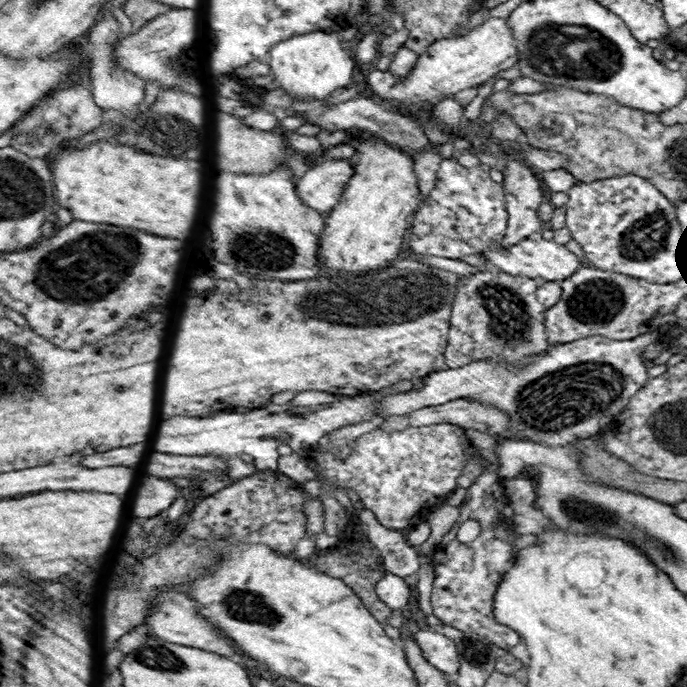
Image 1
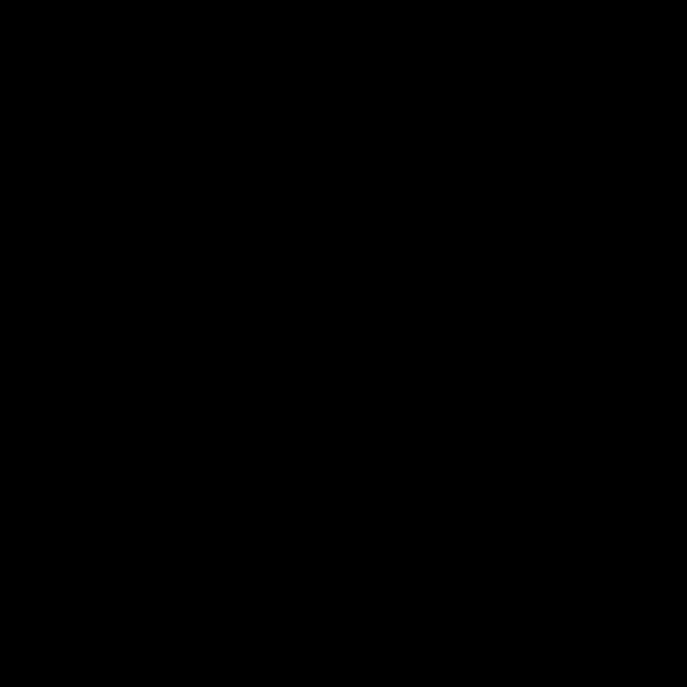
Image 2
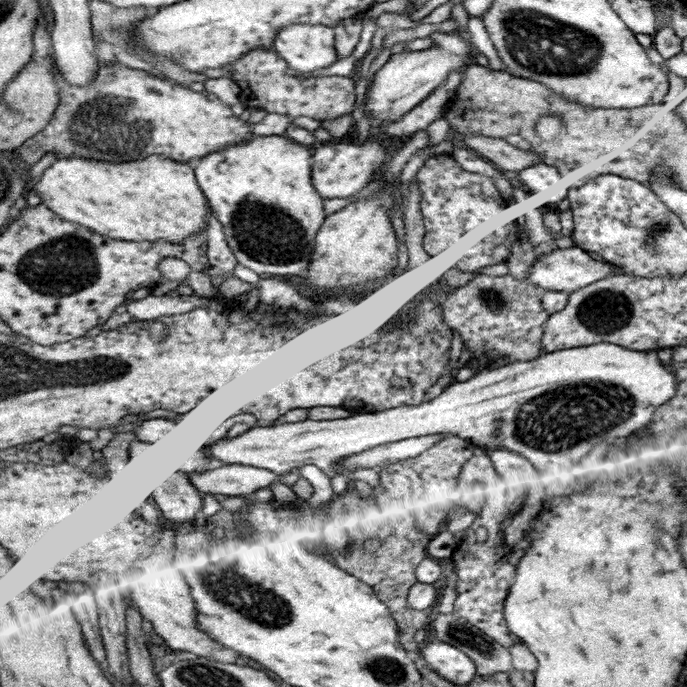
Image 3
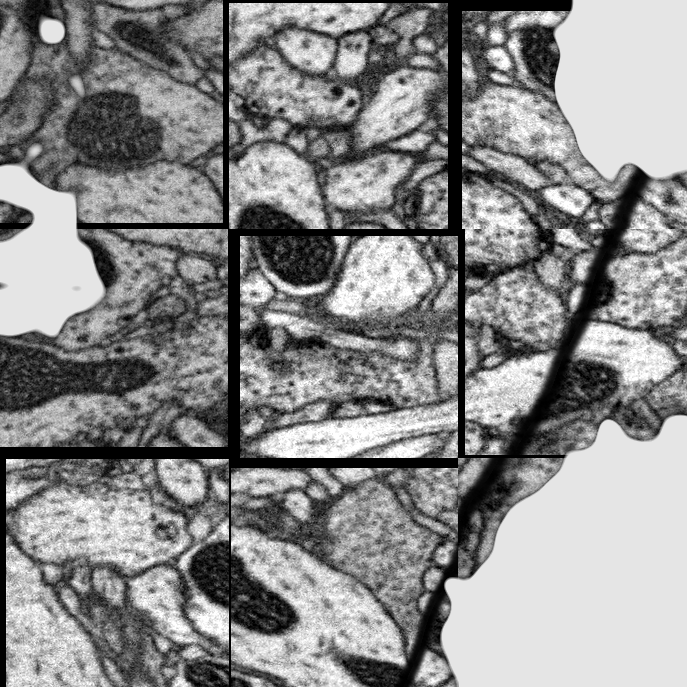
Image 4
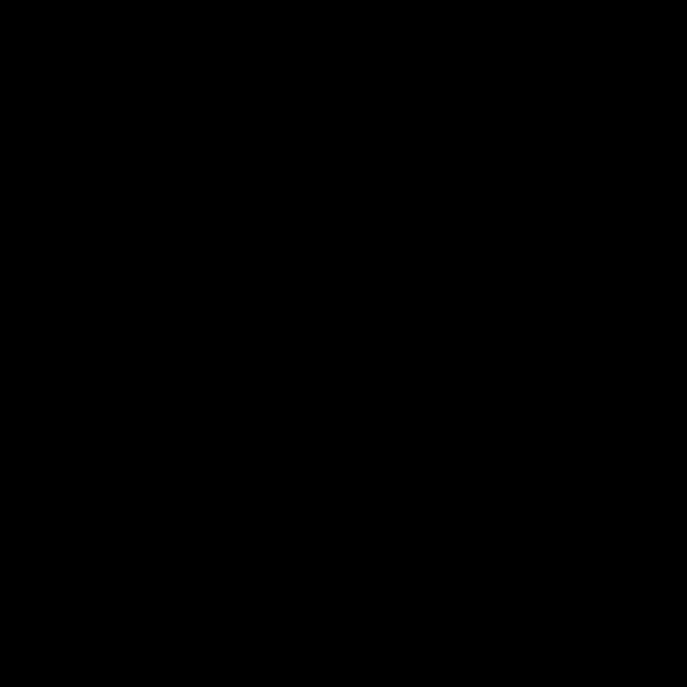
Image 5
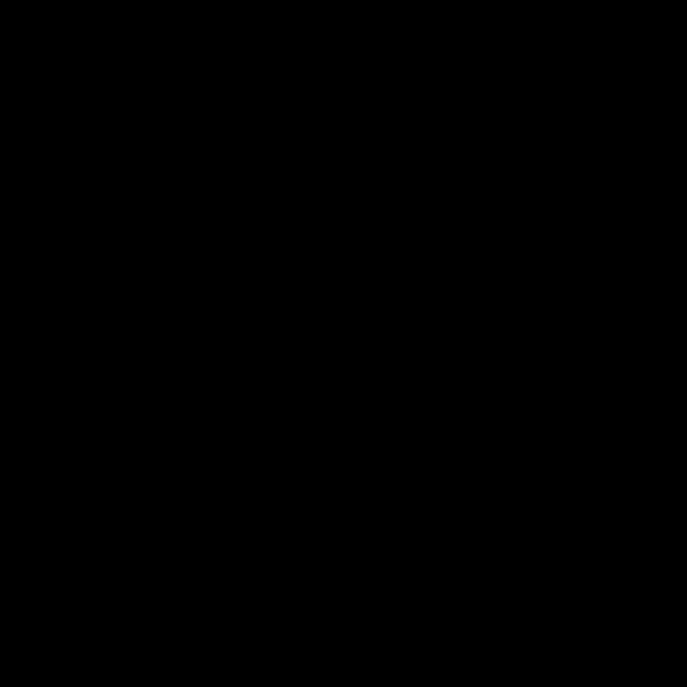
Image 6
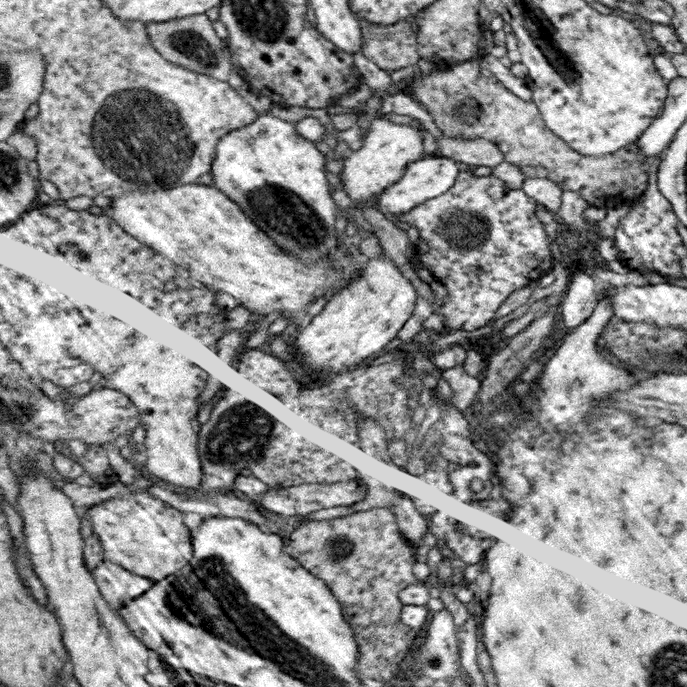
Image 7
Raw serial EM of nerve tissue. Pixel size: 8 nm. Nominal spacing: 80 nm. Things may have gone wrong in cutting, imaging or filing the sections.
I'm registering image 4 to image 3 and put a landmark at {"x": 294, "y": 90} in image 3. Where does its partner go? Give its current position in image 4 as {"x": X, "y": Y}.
{"x": 302, "y": 100}

